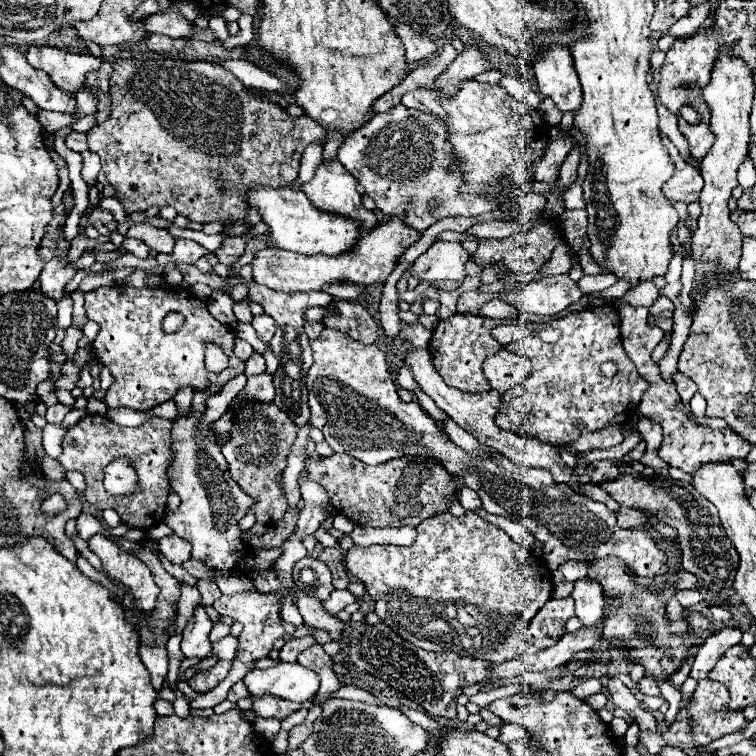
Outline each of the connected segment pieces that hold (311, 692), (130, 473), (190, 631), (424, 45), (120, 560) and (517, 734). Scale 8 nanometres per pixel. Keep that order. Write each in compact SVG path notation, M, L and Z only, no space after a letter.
M279 662L267 670L249 672L243 678L251 696L277 696L291 702L307 702L317 694L319 676L301 664Z
M113 460L107 466L105 472L105 488L109 494L113 496L123 496L123 494L131 494L137 488L137 476L135 470L131 468L131 464L123 462L123 460Z
M197 606L191 622L183 628L181 650L187 658L193 658L193 656L207 658L211 654L211 648L213 648L213 644L209 642L211 628L213 628L213 622L209 620L205 608Z
M397 24L395 32L401 38L401 42L405 44L407 62L411 62L411 64L413 62L427 62L427 60L431 60L435 56L437 46L427 36L421 36L421 34L413 32L411 28L407 28L407 24Z
M103 534L89 538L89 550L99 556L103 572L127 588L127 592L135 598L135 606L139 610L155 610L159 588L153 582L149 568L141 560L137 560L131 552L119 548L115 540Z
M503 724L501 726L501 736L499 736L499 742L503 744L509 744L513 740L529 740L530 736L519 726L519 724Z

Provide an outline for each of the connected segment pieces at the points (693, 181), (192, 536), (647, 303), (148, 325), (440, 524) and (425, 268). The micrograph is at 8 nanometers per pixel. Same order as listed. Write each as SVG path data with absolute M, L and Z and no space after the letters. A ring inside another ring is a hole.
M663 136L661 138L663 144L667 146L667 150L671 152L671 158L675 160L675 176L665 184L665 196L669 196L669 200L673 202L697 202L699 192L703 188L703 178L701 172L697 168L693 168L691 164L687 164L681 154L677 152L677 148Z
M193 396L191 414L173 420L173 462L167 468L167 476L179 494L181 504L177 510L169 512L163 522L173 528L179 538L191 542L191 558L205 562L213 570L231 572L249 554L239 520L253 508L255 500L229 476L227 460L223 458L219 444L211 444L211 436L207 436L207 430L199 426L205 400L205 396Z
M646 281L626 292L621 300L616 300L614 306L620 310L625 304L650 308L661 295L660 289L652 281Z
M125 284L97 288L85 294L85 310L87 316L101 326L99 336L93 342L95 356L115 378L105 398L109 408L127 406L133 410L151 410L167 400L173 400L181 388L191 388L193 392L203 392L211 384L223 388L231 378L243 374L245 370L245 362L233 354L237 338L235 332L215 320L207 302L193 296L189 290L171 286L137 290ZM169 312L181 312L185 316L183 326L173 334L167 334L161 328L161 322ZM207 344L221 346L229 356L229 366L221 374L205 370L203 352Z
M437 512L435 516L423 520L419 524L419 536L417 540L403 548L403 546L391 546L391 544L375 544L369 548L361 548L361 546L353 546L347 556L345 556L345 568L351 576L355 576L359 582L365 584L367 594L371 594L371 598L375 598L375 614L381 618L381 622L385 622L389 628L393 628L403 640L423 648L423 650L431 650L431 652L455 652L459 656L469 656L469 658L479 658L491 664L501 664L507 660L515 660L521 656L521 652L517 650L517 638L523 630L527 630L529 622L533 620L533 616L541 610L541 606L551 598L551 590L553 590L553 582L551 582L551 570L547 568L547 564L543 562L543 558L539 558L537 554L525 552L523 546L519 546L515 540L511 540L501 528L489 524L487 520L479 518L475 512L467 512L461 518L449 514L449 512Z
M435 242L425 254L421 254L413 266L411 274L421 282L437 280L457 280L465 278L465 262L469 260L467 252L459 242Z

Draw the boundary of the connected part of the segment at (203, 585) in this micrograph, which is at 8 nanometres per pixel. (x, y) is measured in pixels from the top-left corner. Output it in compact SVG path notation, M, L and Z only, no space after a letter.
M199 582L197 588L201 592L201 604L203 606L211 606L221 596L221 592L219 592L215 582Z

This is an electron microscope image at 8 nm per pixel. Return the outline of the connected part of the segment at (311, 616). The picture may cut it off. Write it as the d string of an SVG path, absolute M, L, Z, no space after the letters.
M297 590L297 608L299 608L305 624L311 624L315 628L329 632L329 636L335 642L339 642L339 638L343 636L345 624L335 614L325 612L325 608L319 600L313 600L313 596L305 596L305 592Z

